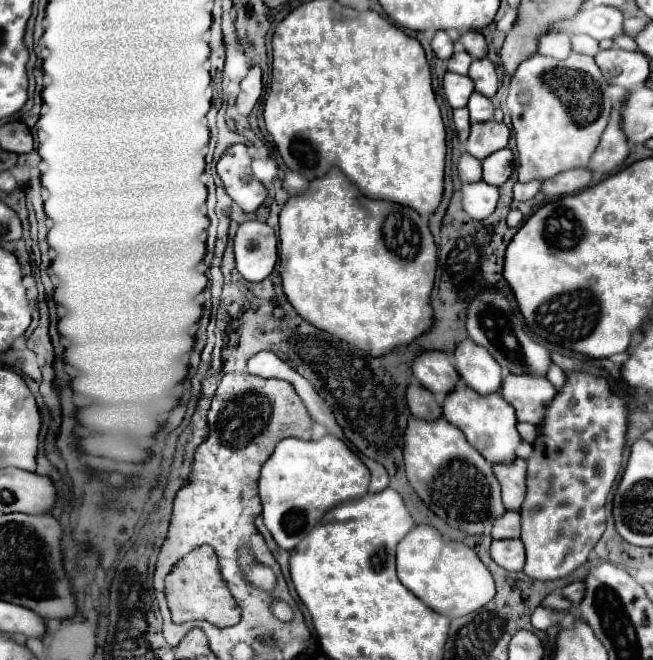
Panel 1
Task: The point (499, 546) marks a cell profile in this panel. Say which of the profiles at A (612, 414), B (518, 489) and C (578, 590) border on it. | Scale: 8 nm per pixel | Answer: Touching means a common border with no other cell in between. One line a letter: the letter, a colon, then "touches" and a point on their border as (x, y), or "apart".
A: touches (525, 553)
B: apart
C: apart

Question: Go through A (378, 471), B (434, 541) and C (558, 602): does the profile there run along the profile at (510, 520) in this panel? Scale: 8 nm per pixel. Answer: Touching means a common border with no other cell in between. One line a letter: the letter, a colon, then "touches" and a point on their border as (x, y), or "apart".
A: apart
B: apart
C: apart

